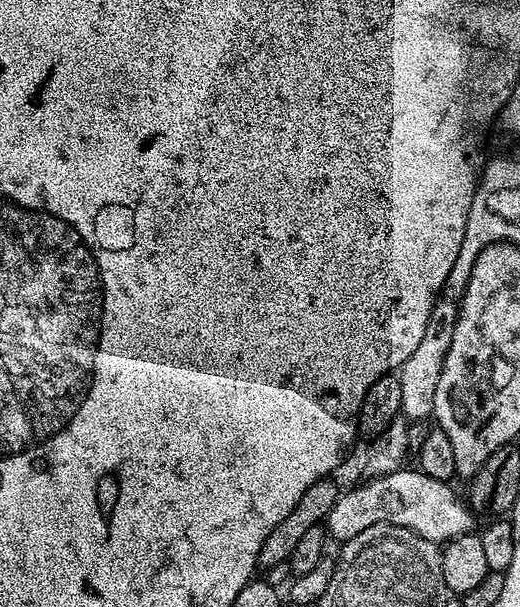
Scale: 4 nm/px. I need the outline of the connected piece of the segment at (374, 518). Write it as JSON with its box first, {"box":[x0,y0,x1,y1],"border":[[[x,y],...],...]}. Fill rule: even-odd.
{"box":[324,469,475,545],"border":[[[417,469],[393,471],[381,475],[379,479],[367,478],[365,482],[351,491],[343,490],[336,505],[326,516],[324,526],[331,540],[351,539],[356,537],[356,533],[364,533],[364,529],[372,529],[372,525],[377,523],[412,529],[412,533],[439,545],[475,530],[475,512],[463,500],[462,503],[458,500],[450,483],[436,481],[436,477],[428,477]]]}

